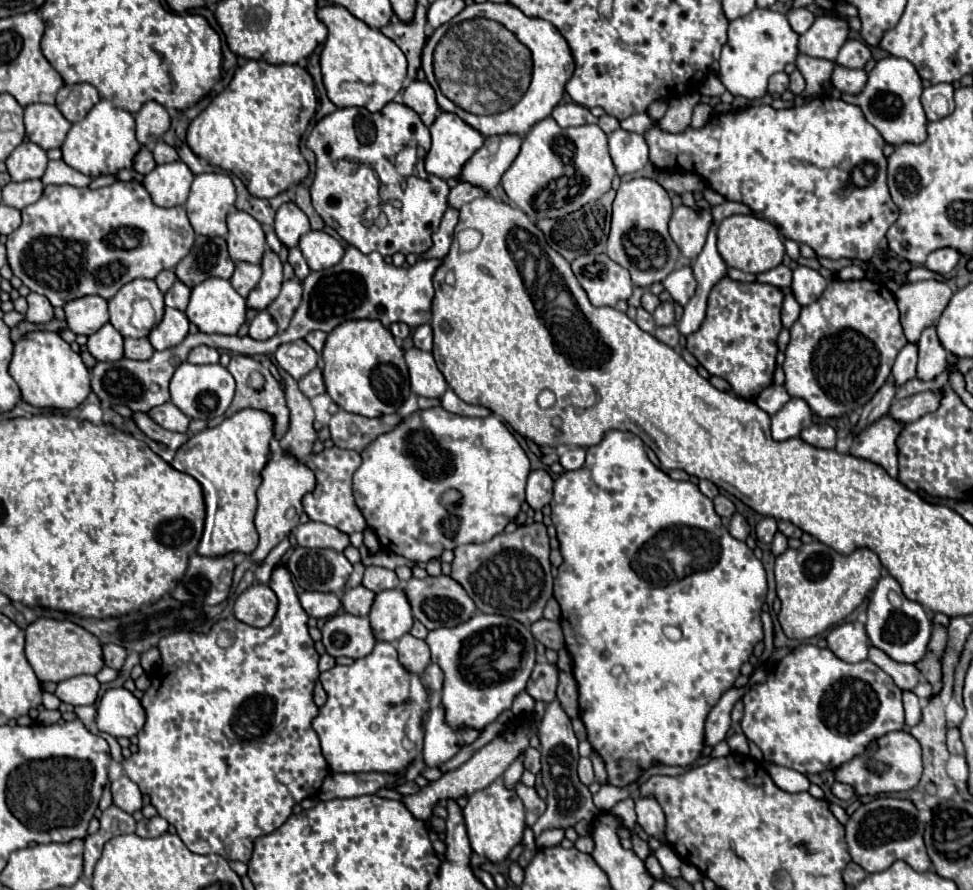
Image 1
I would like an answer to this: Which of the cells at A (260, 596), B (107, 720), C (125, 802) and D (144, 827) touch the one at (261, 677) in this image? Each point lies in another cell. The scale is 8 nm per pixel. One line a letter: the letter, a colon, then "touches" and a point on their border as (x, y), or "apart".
A: touches (273, 617)
B: touches (145, 716)
C: touches (134, 783)
D: touches (164, 818)

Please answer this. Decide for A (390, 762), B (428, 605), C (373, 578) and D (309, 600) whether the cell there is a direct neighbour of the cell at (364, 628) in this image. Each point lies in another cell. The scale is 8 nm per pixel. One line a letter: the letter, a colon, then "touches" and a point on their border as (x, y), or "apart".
A: touches (369, 653)
B: apart
C: apart
D: touches (333, 615)

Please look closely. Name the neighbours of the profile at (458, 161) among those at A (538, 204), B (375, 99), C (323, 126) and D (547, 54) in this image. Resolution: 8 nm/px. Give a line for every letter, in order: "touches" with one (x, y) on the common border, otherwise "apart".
A: apart
B: apart
C: touches (425, 159)
D: touches (464, 121)

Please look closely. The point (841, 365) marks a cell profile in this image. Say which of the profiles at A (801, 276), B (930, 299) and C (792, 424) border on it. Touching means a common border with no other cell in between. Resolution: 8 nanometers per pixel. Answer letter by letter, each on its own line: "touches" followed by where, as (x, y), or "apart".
A: touches (819, 297)
B: touches (899, 319)
C: touches (805, 402)

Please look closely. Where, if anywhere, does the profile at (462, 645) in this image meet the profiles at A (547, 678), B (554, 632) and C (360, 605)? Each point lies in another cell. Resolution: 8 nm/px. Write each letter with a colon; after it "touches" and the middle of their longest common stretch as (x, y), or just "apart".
A: touches (530, 674)
B: touches (532, 635)
C: apart

